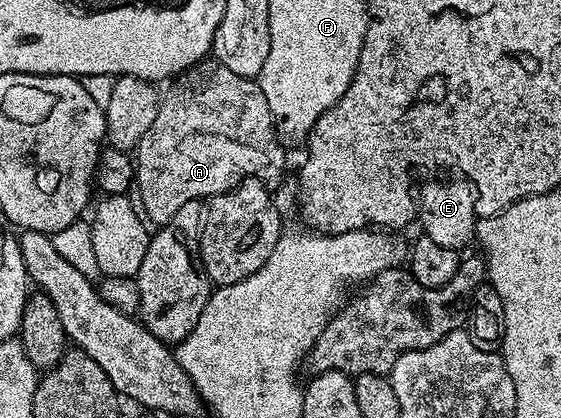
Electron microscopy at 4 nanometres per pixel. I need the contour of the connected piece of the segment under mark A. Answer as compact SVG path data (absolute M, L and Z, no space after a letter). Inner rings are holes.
M204 59L179 74L167 87L159 102L157 119L153 119L149 131L139 140L133 157L137 193L139 189L137 201L152 226L158 227L173 219L185 203L216 197L218 193L234 189L246 177L255 177L268 187L284 180L284 146L275 132L275 120L258 80L234 74L214 59Z

